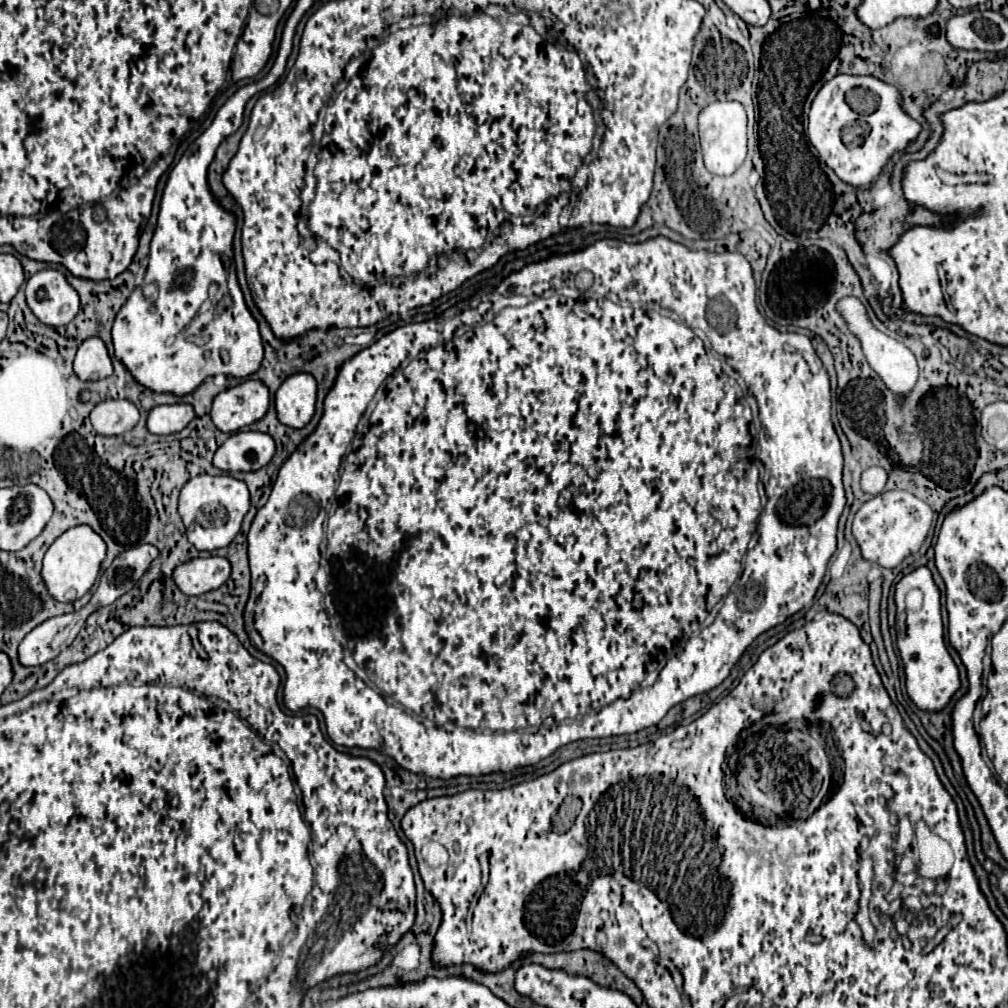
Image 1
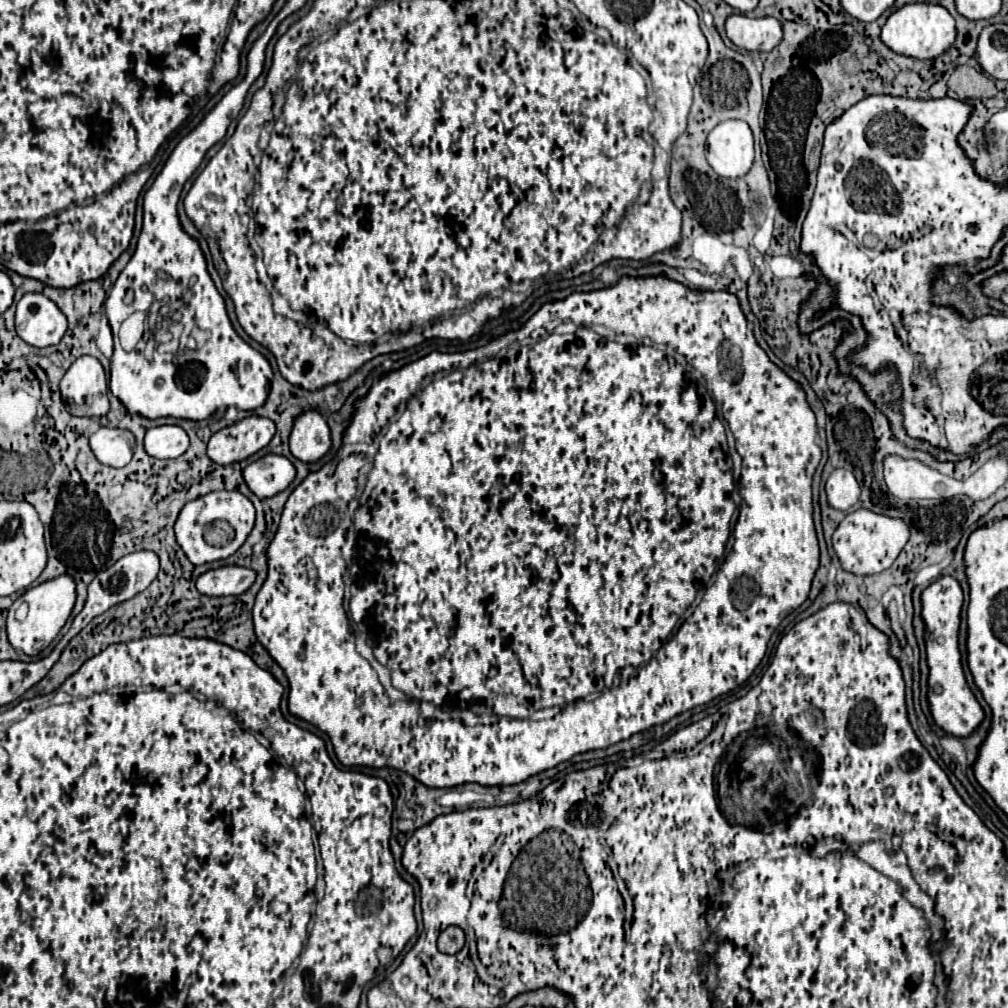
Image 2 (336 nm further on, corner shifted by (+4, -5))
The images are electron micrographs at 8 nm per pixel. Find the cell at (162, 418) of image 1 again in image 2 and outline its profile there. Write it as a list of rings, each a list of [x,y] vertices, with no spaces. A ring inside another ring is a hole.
[[[157,426],[145,434],[145,452],[153,458],[179,458],[187,448],[189,438],[181,426]]]

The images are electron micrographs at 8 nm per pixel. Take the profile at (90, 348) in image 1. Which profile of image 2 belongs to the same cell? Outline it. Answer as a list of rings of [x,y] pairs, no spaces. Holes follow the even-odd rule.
[[[93,356],[77,358],[61,380],[61,398],[71,416],[105,416],[109,412],[107,378]]]

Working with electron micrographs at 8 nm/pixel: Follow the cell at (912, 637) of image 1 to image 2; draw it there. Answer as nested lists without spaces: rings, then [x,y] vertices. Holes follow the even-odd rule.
[[[941,576],[921,594],[923,620],[927,626],[927,664],[929,664],[929,704],[935,722],[951,736],[967,738],[983,722],[985,712],[967,686],[961,652],[959,652],[959,624],[963,608],[963,588],[953,576]]]

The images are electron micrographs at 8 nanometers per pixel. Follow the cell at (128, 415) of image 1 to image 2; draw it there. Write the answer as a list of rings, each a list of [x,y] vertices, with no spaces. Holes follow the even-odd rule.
[[[101,426],[91,436],[91,450],[93,450],[95,458],[101,464],[113,466],[113,468],[123,468],[131,462],[133,444],[135,444],[133,434],[127,430],[119,430],[119,428]]]

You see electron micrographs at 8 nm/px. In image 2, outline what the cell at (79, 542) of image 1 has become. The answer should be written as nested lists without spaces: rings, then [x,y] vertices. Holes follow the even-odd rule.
[[[59,576],[55,580],[43,582],[35,588],[29,588],[21,594],[7,614],[7,638],[15,650],[25,652],[27,656],[37,656],[43,652],[65,626],[75,604],[75,582],[71,576]]]

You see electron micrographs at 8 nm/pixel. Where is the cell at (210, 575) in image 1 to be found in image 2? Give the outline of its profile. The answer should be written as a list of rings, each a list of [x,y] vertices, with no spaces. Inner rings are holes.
[[[221,566],[197,578],[197,590],[205,596],[239,596],[255,582],[255,570],[241,566]]]

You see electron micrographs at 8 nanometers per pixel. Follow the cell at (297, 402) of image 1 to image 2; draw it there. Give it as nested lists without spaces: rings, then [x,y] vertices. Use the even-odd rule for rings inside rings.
[[[315,410],[301,414],[295,420],[289,446],[291,454],[301,462],[321,460],[331,448],[331,432],[325,418]]]

